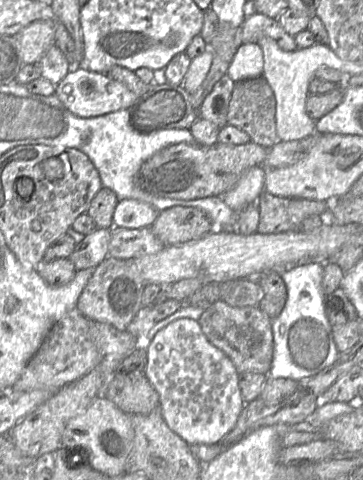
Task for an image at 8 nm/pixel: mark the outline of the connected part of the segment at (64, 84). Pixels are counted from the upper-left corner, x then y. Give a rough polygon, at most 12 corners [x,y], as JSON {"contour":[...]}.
{"contour":[[71,70],[54,94],[70,112],[94,117],[142,97],[108,74]]}

